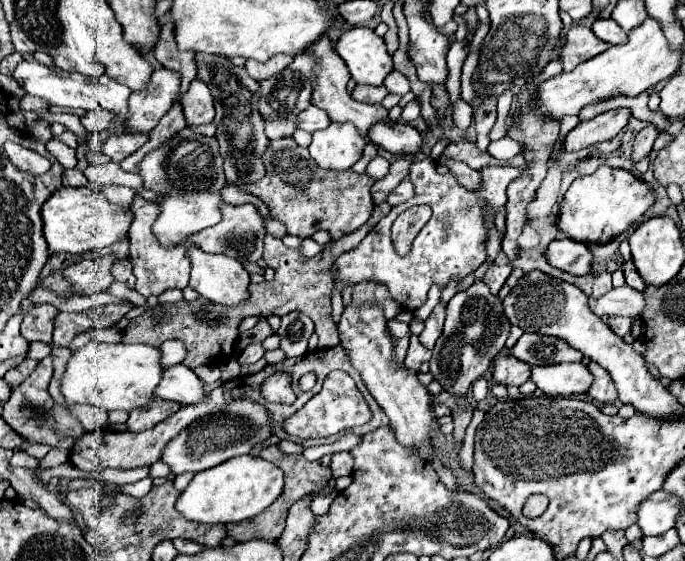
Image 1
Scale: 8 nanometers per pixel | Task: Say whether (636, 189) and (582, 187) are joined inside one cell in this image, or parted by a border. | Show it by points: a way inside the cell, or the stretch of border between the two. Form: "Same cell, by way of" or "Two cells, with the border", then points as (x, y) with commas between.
Same cell, by way of (609, 196)

